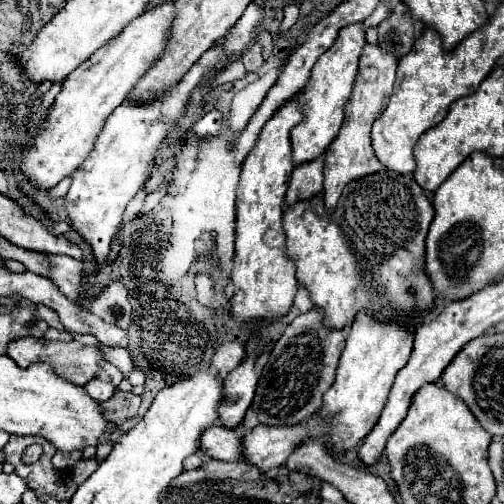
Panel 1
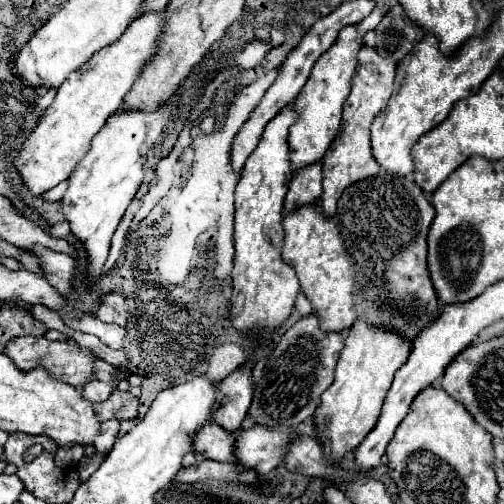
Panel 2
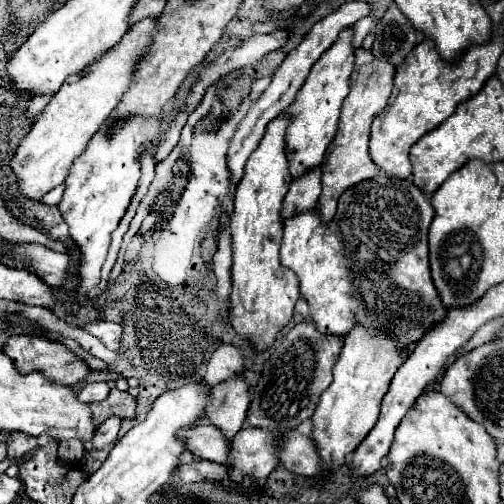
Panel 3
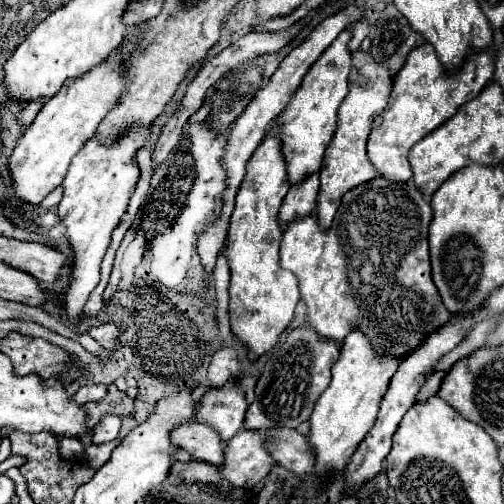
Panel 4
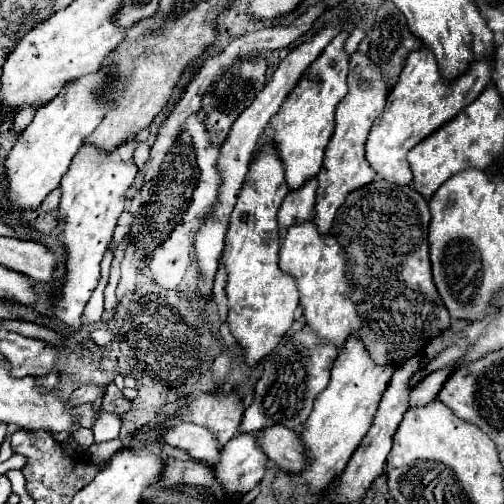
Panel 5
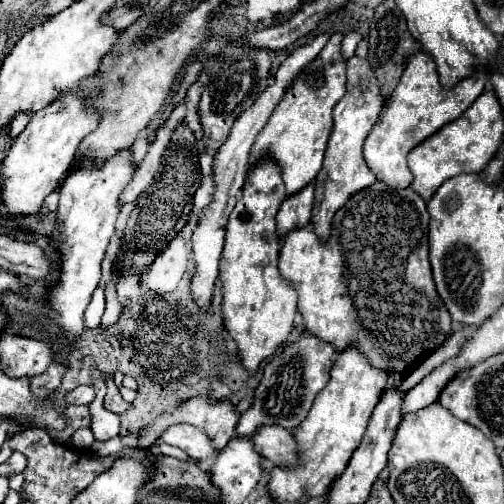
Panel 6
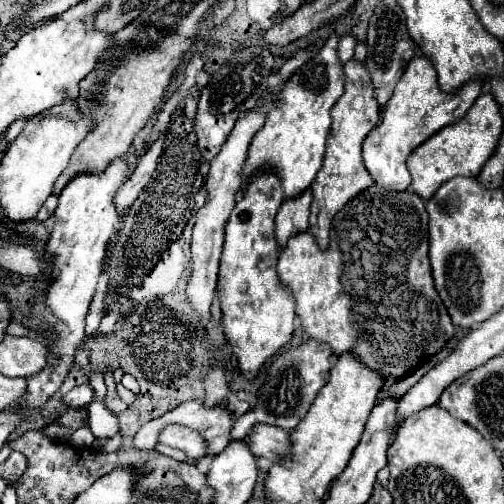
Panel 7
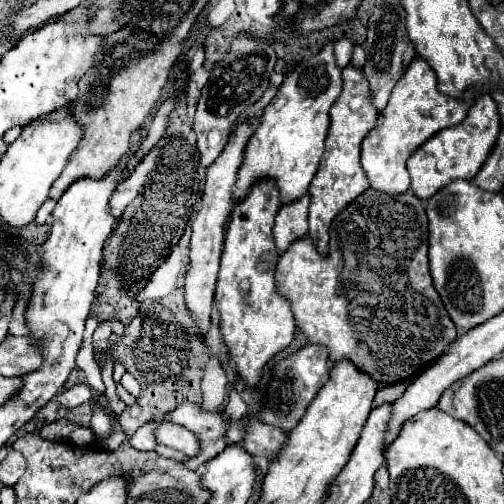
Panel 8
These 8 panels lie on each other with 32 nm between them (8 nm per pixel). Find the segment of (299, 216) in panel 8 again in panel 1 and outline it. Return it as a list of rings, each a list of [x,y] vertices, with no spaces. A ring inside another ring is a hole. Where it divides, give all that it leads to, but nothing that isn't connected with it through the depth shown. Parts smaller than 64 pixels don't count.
[[[326,154],[298,164],[290,176],[290,186],[286,192],[286,204],[294,204],[298,200],[310,198],[318,192],[322,192],[322,184],[324,184],[324,158]]]

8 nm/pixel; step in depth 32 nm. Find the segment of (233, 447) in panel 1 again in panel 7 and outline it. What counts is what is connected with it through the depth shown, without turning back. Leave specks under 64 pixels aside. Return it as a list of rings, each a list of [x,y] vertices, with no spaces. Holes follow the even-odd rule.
[[[180,424],[166,426],[160,432],[158,442],[186,452],[186,456],[190,460],[198,460],[198,458],[208,456],[208,442],[204,440],[204,436],[198,430],[188,428],[188,426],[180,426]]]

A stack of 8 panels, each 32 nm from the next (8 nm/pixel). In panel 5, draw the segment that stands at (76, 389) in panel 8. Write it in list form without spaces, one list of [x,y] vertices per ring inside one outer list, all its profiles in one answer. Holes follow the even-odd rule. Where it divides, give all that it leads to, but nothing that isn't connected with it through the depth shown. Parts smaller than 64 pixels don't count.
[[[86,384],[86,386],[80,386],[78,390],[72,392],[70,396],[70,402],[72,404],[86,404],[86,402],[94,402],[96,398],[102,396],[102,386],[94,386],[94,384]]]

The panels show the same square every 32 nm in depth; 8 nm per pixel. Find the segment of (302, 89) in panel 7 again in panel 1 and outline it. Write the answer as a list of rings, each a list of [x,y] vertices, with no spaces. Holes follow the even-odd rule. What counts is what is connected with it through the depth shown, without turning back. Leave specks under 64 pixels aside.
[[[362,22],[350,24],[338,32],[336,42],[314,64],[312,76],[306,84],[308,96],[304,96],[304,120],[296,128],[292,128],[292,158],[296,160],[296,164],[300,164],[300,160],[312,160],[316,152],[324,152],[328,144],[338,136],[338,130],[344,122],[344,106],[350,100],[358,72],[358,60],[364,46],[366,46],[364,24]]]

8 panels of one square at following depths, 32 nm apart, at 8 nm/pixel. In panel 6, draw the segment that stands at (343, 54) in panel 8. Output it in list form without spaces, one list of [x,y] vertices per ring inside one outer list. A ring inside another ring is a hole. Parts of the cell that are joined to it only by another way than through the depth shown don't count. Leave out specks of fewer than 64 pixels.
[[[350,32],[350,34],[344,36],[344,40],[342,40],[342,54],[344,54],[344,58],[350,58],[354,54],[354,50],[356,50],[360,40],[362,40],[360,32]]]

